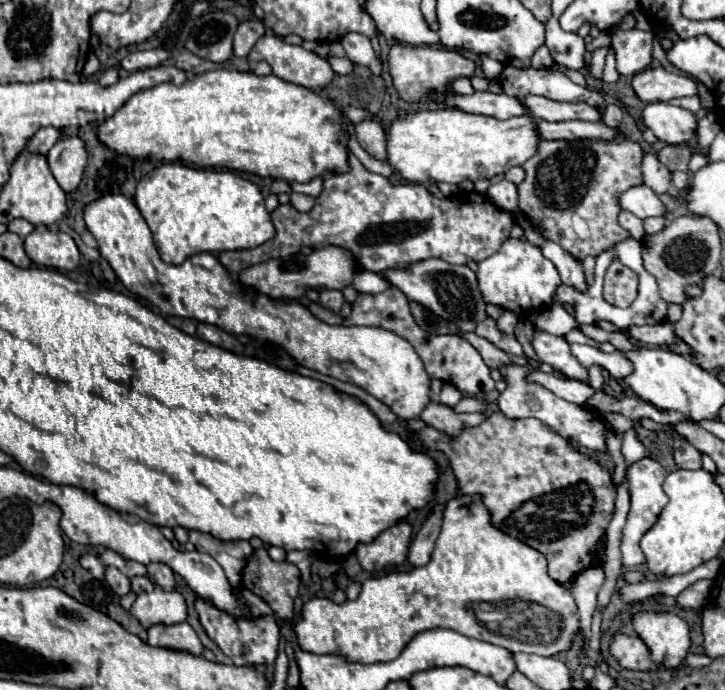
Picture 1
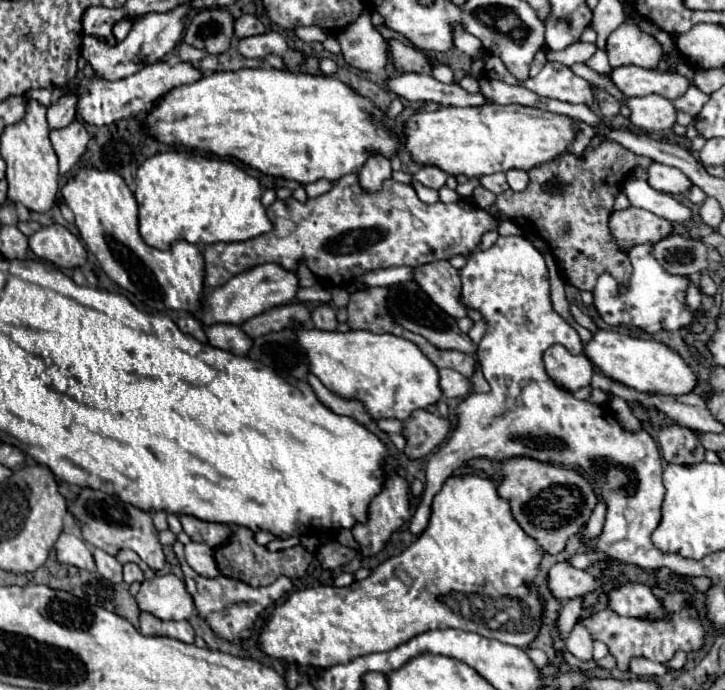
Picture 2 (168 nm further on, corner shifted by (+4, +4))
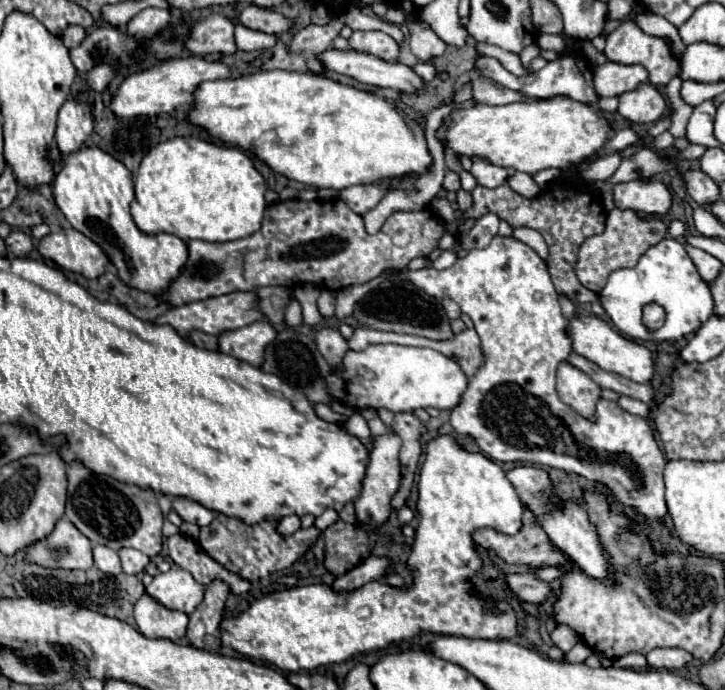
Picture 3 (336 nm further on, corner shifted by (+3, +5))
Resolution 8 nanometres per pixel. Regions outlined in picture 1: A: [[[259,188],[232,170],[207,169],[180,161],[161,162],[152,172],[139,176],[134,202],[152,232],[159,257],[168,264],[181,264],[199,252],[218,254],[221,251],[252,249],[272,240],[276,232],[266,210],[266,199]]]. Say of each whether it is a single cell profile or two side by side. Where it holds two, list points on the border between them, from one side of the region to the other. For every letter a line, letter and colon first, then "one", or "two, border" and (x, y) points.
A: one

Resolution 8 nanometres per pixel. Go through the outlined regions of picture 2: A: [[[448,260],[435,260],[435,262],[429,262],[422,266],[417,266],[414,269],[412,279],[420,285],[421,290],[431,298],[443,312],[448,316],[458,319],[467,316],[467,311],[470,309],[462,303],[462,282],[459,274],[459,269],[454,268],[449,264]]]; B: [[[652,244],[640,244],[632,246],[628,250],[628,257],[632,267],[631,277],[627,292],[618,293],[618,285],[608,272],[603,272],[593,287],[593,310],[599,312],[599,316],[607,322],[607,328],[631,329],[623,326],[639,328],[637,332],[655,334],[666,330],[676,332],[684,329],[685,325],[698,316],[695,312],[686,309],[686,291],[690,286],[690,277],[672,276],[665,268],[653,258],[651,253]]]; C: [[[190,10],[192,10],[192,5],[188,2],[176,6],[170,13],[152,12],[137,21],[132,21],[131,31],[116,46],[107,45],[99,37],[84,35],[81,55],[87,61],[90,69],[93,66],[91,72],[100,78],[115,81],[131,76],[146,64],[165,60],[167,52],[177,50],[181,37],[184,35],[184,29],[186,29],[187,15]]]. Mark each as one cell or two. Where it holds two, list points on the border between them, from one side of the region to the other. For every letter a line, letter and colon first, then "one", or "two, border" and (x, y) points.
A: one
B: one
C: one

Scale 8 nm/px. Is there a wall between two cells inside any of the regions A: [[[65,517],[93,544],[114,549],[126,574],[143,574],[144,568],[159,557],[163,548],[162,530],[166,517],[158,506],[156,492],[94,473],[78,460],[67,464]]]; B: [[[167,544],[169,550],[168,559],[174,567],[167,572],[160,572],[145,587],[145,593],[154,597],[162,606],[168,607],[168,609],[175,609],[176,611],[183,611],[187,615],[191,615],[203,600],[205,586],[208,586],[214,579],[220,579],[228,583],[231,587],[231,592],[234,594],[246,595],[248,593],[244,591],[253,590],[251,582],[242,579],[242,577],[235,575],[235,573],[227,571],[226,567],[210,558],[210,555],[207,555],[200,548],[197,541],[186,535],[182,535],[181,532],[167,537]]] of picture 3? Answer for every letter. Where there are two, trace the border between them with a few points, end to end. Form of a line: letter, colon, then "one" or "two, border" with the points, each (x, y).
A: two, border (116, 551), (121, 546), (128, 546), (140, 550), (151, 560)
B: two, border (174, 567), (180, 566), (186, 569), (204, 586)

